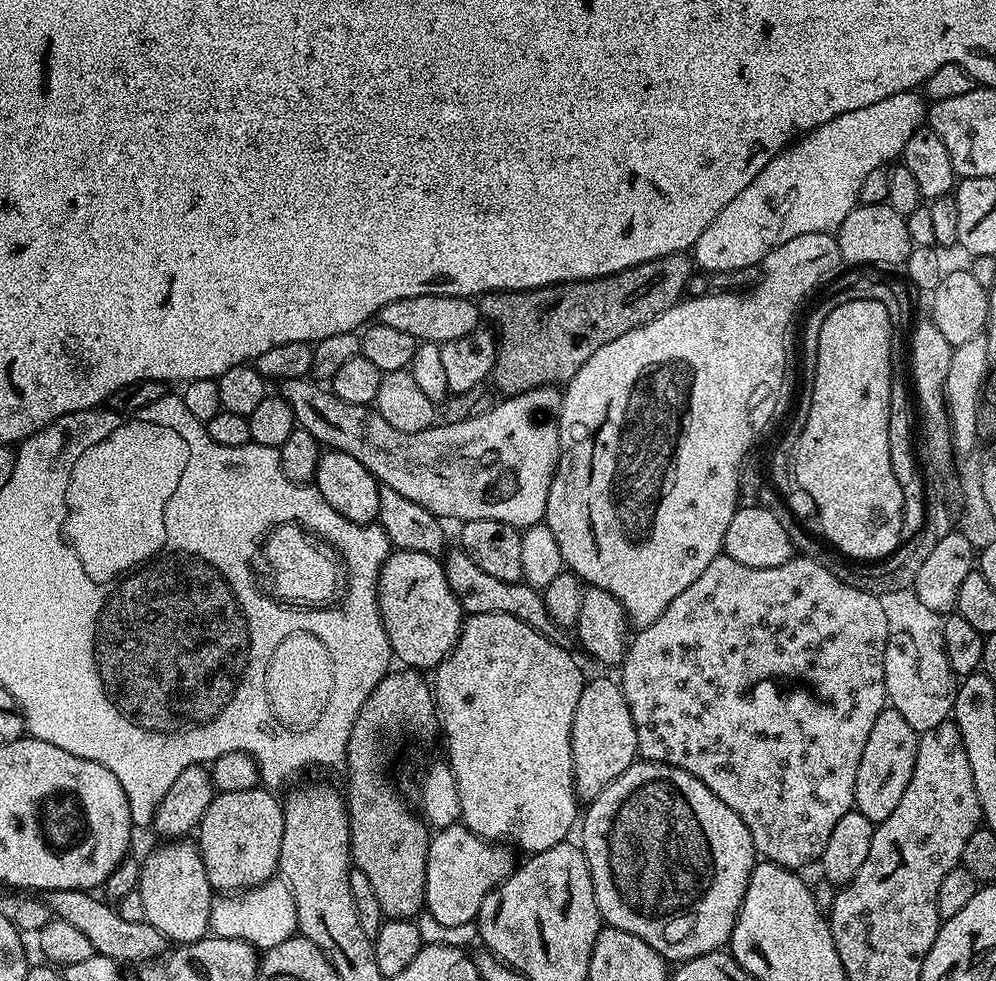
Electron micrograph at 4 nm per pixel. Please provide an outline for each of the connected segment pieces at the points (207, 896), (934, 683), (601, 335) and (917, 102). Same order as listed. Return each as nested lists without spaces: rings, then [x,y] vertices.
[[[176,838],[164,842],[140,866],[138,890],[142,894],[142,906],[146,909],[145,921],[164,935],[173,945],[193,944],[209,935],[210,910],[214,890],[210,878],[206,878],[206,866],[202,862],[199,843],[188,838]]]
[[[931,630],[918,635],[889,635],[884,645],[883,672],[887,701],[906,718],[906,722],[917,733],[933,729],[949,717],[953,702],[954,677],[949,670],[944,639],[939,631]]]
[[[675,252],[650,262],[642,262],[618,274],[599,276],[593,280],[570,280],[566,284],[529,288],[527,292],[484,293],[478,300],[481,317],[487,323],[489,320],[493,324],[491,327],[498,333],[496,367],[492,369],[490,377],[491,383],[496,383],[495,391],[507,398],[535,388],[567,385],[574,374],[582,370],[586,358],[590,358],[594,350],[606,346],[606,342],[614,342],[614,338],[622,338],[622,334],[658,318],[658,314],[679,304],[692,272],[693,261],[687,255]]]
[[[913,90],[902,94],[890,94],[882,102],[873,102],[871,106],[862,106],[862,110],[850,110],[822,122],[814,130],[792,141],[787,148],[777,154],[762,171],[756,175],[754,182],[726,205],[726,210],[702,230],[694,245],[694,264],[704,272],[736,272],[739,268],[752,268],[761,263],[771,248],[798,238],[798,234],[835,233],[846,222],[846,214],[857,207],[862,182],[870,173],[891,165],[892,159],[903,157],[906,142],[910,134],[918,130],[926,120],[926,100],[919,91]]]

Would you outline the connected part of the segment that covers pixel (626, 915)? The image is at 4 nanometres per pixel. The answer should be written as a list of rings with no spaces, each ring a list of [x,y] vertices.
[[[640,758],[625,772],[618,774],[618,778],[614,778],[614,782],[610,782],[610,786],[606,786],[606,790],[602,790],[602,794],[598,794],[598,798],[594,798],[587,808],[588,813],[585,816],[583,813],[582,816],[582,824],[584,820],[582,851],[584,857],[588,859],[588,869],[592,875],[594,898],[600,911],[600,919],[607,927],[626,930],[626,934],[634,934],[642,938],[642,942],[649,944],[668,962],[673,962],[672,960],[683,962],[698,958],[702,954],[718,952],[731,941],[732,931],[746,894],[746,886],[752,877],[753,868],[758,863],[758,853],[750,838],[750,830],[746,830],[746,822],[742,822],[742,818],[738,818],[738,814],[734,814],[734,810],[730,810],[730,806],[726,806],[726,802],[722,802],[722,798],[718,798],[714,790],[698,782],[694,774],[686,774],[686,770]]]

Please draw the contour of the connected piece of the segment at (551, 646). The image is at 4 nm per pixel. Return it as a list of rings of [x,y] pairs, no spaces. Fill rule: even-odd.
[[[484,613],[477,616],[469,615],[464,621],[464,628],[460,631],[458,642],[454,650],[434,670],[434,695],[436,710],[439,717],[439,727],[444,728],[444,736],[448,739],[447,763],[450,765],[456,785],[458,786],[458,798],[460,799],[460,820],[465,828],[478,834],[483,840],[489,842],[503,842],[505,845],[517,844],[524,854],[535,854],[542,850],[550,850],[550,846],[565,843],[569,839],[568,831],[572,823],[577,823],[576,804],[576,779],[574,778],[574,766],[572,765],[572,723],[574,722],[574,710],[578,710],[578,698],[582,698],[582,690],[586,683],[586,676],[580,673],[576,660],[567,652],[568,648],[563,644],[536,632],[526,622],[506,613]]]

